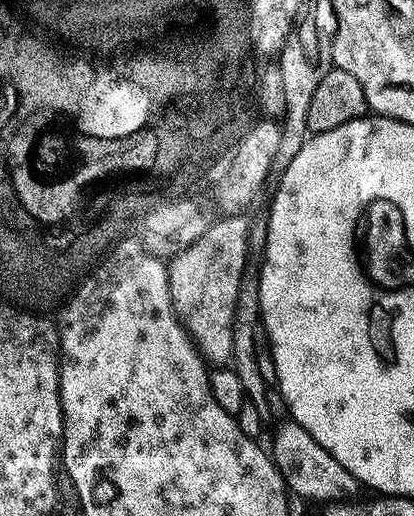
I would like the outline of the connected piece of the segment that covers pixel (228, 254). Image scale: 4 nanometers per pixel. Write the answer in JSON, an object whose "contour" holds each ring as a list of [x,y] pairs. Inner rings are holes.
{"contour":[[[242,215],[222,216],[207,231],[203,231],[191,247],[168,262],[169,286],[177,314],[209,363],[229,363],[233,359],[232,337],[237,300],[241,282],[247,277],[245,260],[251,253],[250,222],[249,217]]]}

